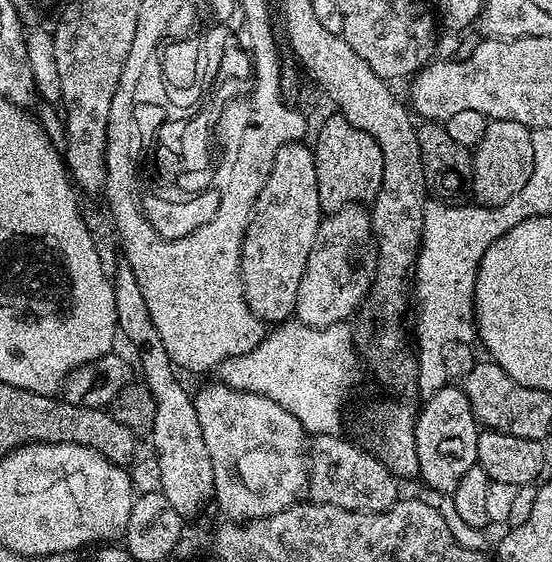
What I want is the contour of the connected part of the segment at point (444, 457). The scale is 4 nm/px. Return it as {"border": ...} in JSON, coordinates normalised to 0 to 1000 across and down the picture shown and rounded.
{"border":[[[828,683],[793,692],[772,715],[763,715],[750,753],[757,849],[763,861],[790,874],[821,879],[826,859],[833,859],[841,838],[866,826],[862,788],[868,769],[870,758],[859,742],[855,717]]]}

